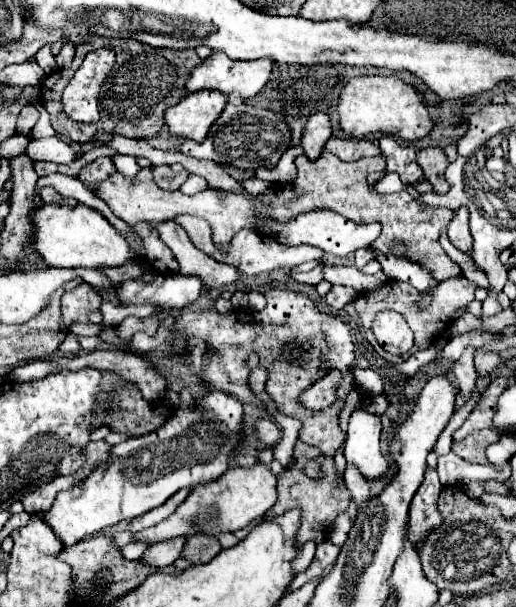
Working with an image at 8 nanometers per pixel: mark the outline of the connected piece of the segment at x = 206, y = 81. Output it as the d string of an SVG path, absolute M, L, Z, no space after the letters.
M213 53L207 59L203 59L203 63L199 67L195 67L185 83L185 89L189 93L193 91L201 91L201 89L215 89L221 91L225 95L229 93L239 93L243 99L247 97L255 97L265 83L269 81L271 75L271 65L273 61L269 59L257 59L257 61L233 61L229 57L225 57L225 53Z

